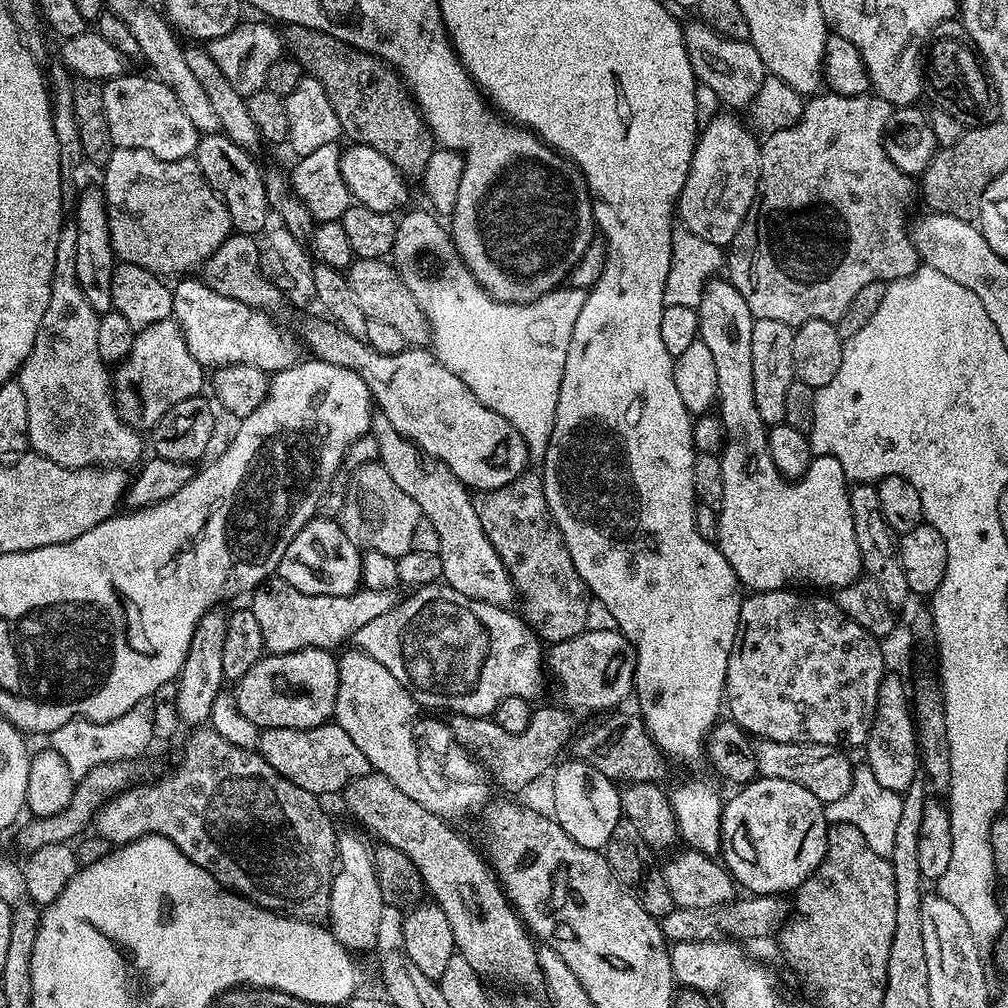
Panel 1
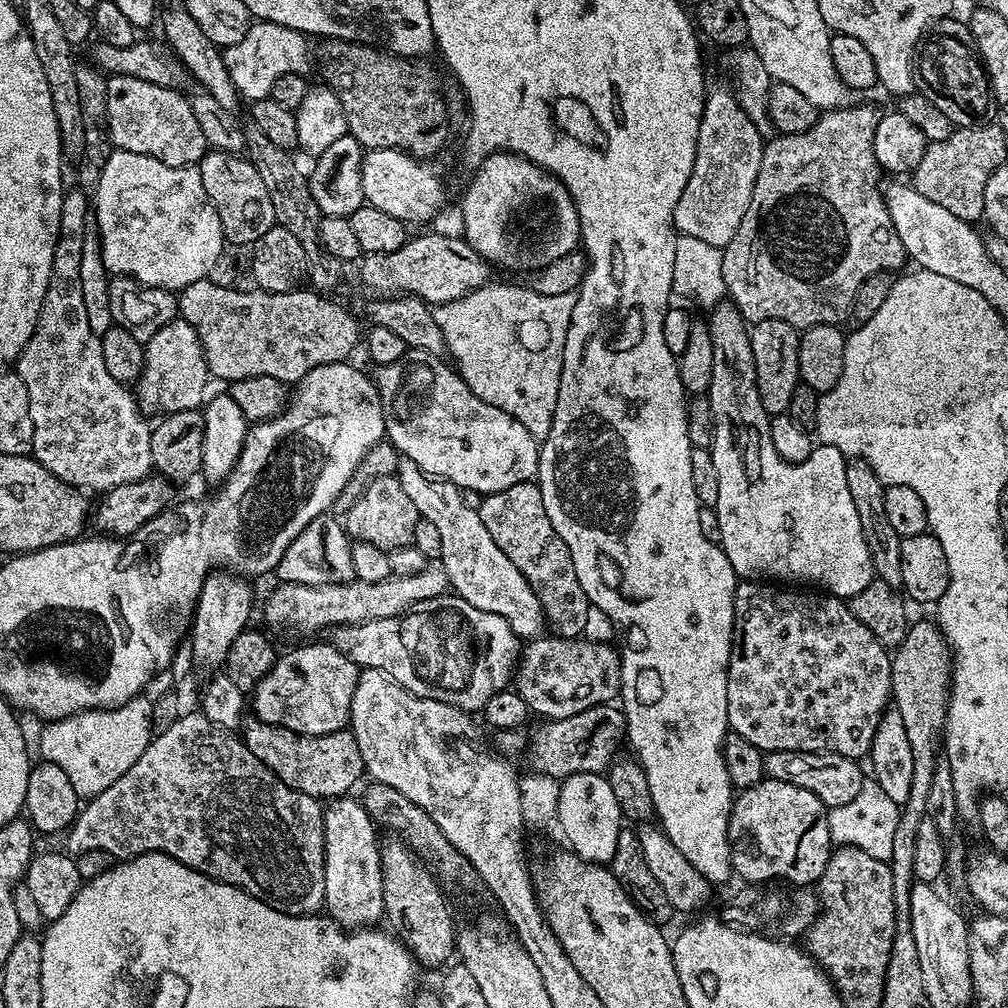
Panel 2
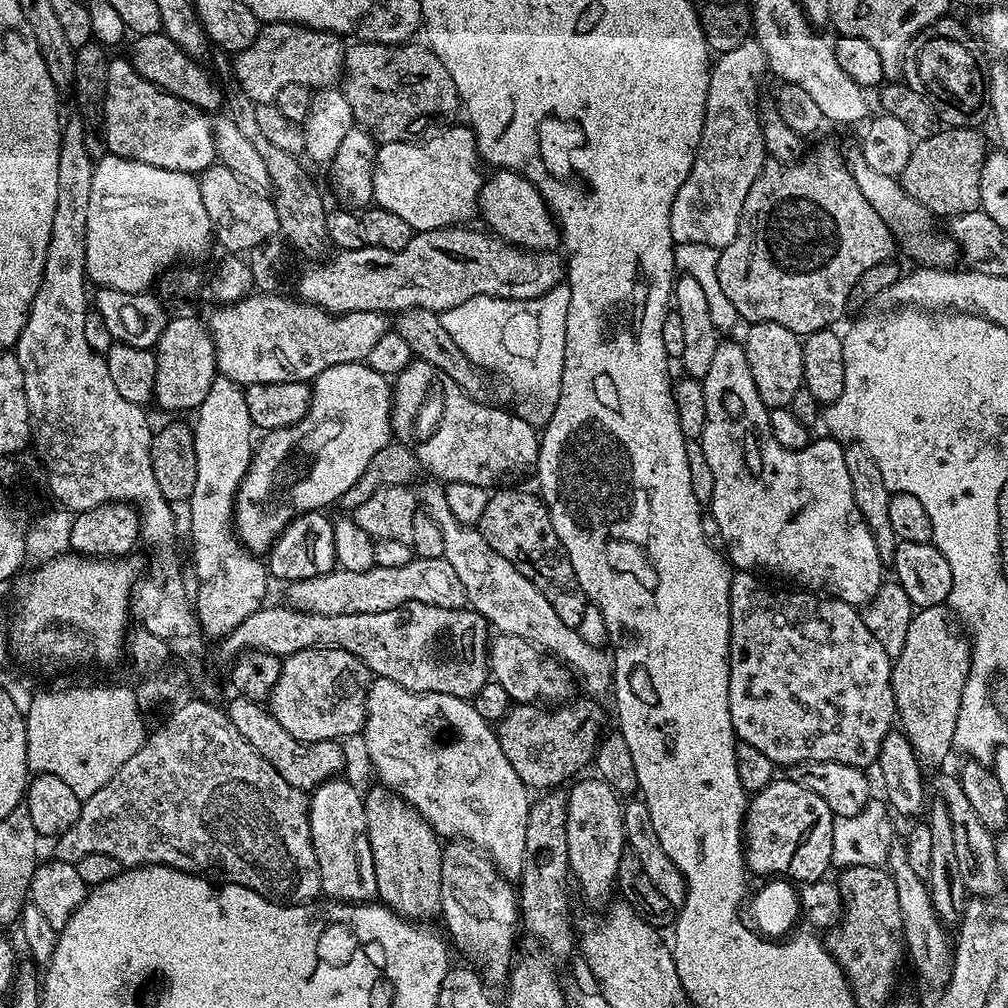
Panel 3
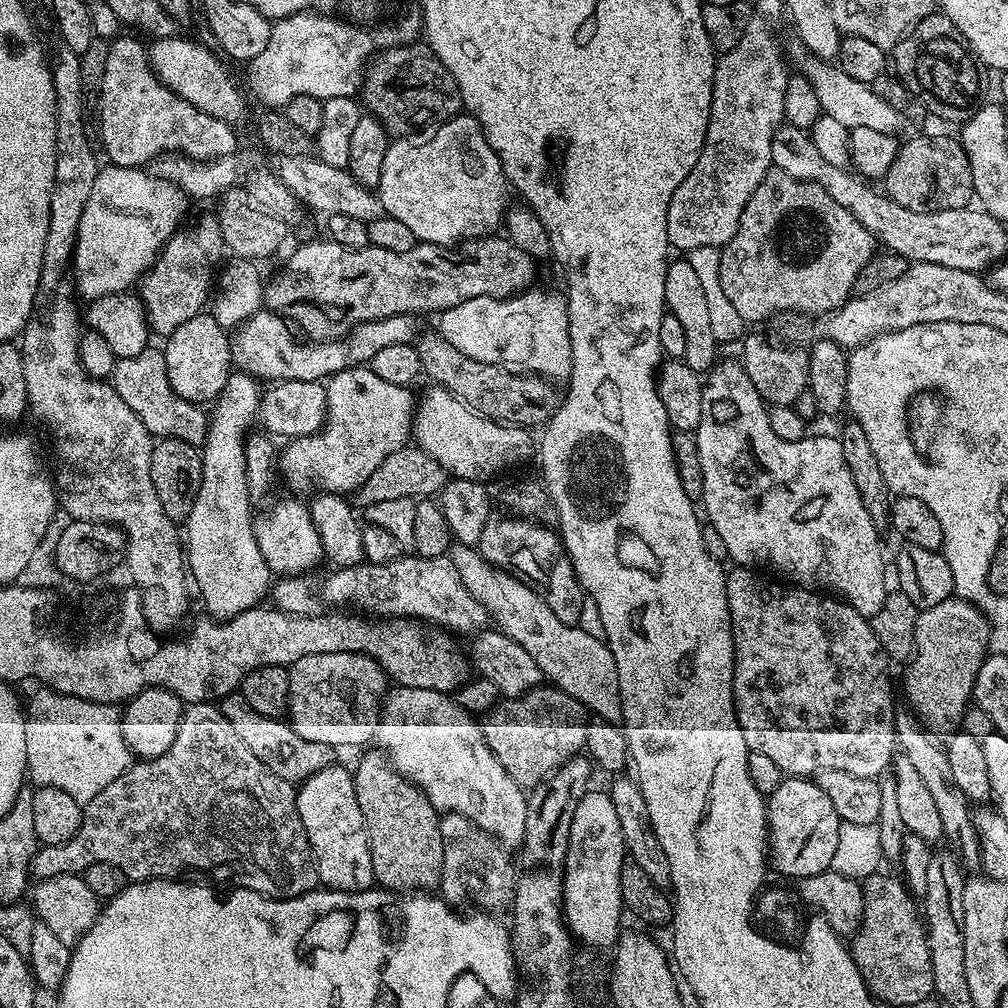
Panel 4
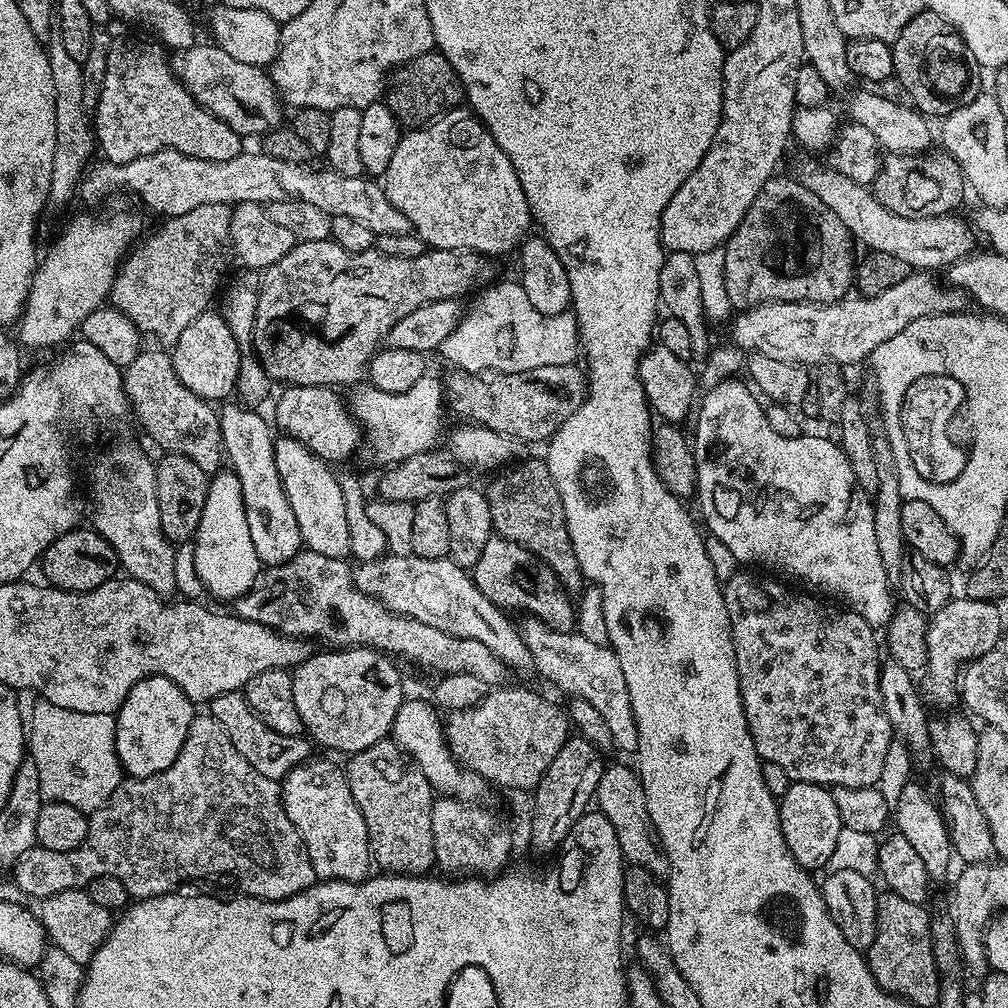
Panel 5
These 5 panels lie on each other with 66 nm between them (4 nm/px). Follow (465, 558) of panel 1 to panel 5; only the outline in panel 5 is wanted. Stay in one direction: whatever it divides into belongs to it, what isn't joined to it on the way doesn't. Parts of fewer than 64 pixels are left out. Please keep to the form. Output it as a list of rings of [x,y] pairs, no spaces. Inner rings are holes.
[[[528,618],[525,621],[524,625],[519,625],[518,631],[526,650],[530,650],[532,668],[540,671],[554,687],[568,692],[569,697],[577,696],[590,702],[590,706],[594,706],[594,710],[598,710],[598,714],[606,718],[615,751],[635,753],[638,746],[638,726],[630,706],[630,690],[626,690],[622,662],[618,662],[611,647],[594,645],[577,630],[557,632],[538,619]]]

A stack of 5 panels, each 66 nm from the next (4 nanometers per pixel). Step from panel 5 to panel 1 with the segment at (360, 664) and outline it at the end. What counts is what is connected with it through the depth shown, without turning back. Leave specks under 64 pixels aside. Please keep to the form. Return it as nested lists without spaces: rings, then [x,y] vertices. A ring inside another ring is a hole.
[[[326,648],[265,654],[242,679],[235,681],[238,710],[258,729],[313,728],[333,719],[338,698],[337,657]]]

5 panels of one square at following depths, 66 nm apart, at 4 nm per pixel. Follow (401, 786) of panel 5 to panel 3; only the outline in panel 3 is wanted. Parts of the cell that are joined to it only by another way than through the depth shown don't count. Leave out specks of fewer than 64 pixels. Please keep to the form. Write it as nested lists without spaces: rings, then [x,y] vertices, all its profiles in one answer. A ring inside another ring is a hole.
[[[375,787],[369,792],[365,791],[363,797],[370,854],[374,854],[374,878],[379,903],[406,920],[427,921],[427,916],[435,917],[440,910],[444,857],[441,837],[408,801],[388,788]]]

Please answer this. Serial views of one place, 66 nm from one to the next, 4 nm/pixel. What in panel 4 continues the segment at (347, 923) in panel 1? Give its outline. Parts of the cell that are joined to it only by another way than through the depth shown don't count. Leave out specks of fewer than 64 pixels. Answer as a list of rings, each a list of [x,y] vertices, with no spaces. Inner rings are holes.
[[[340,762],[318,770],[318,774],[306,778],[296,788],[296,809],[312,847],[319,883],[333,892],[361,892],[373,887],[368,831],[358,807],[352,772],[344,769]]]

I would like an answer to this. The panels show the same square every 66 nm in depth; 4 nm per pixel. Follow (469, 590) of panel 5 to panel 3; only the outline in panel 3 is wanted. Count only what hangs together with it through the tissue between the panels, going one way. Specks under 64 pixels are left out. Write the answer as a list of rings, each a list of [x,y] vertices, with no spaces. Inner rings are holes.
[[[413,558],[404,566],[374,567],[365,572],[337,567],[321,576],[293,580],[287,588],[291,607],[318,614],[378,614],[414,602],[443,608],[463,608],[466,604],[464,587],[454,574],[454,566],[442,558]]]

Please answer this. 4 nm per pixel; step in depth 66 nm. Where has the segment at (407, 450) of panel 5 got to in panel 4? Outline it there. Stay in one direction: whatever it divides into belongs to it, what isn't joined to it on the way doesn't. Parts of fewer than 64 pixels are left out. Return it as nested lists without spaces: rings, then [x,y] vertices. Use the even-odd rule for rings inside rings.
[[[371,366],[347,368],[336,373],[326,384],[328,397],[326,406],[328,415],[324,417],[324,426],[313,436],[298,436],[287,441],[284,449],[278,452],[278,472],[284,475],[284,480],[296,492],[311,493],[317,484],[319,491],[324,494],[352,494],[356,489],[394,454],[394,450],[405,447],[412,436],[412,421],[418,407],[417,397],[412,397],[412,388],[385,382],[374,374]]]

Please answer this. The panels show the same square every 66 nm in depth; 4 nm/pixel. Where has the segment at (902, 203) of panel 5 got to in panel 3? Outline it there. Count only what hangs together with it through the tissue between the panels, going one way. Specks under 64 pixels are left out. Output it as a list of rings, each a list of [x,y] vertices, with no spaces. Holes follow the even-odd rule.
[[[946,126],[936,134],[917,141],[913,145],[910,159],[900,175],[904,192],[923,205],[924,208],[927,208],[929,213],[933,215],[938,214],[945,216],[945,218],[951,218],[977,211],[980,208],[981,198],[981,170],[988,153],[988,146],[979,132],[973,128]]]

